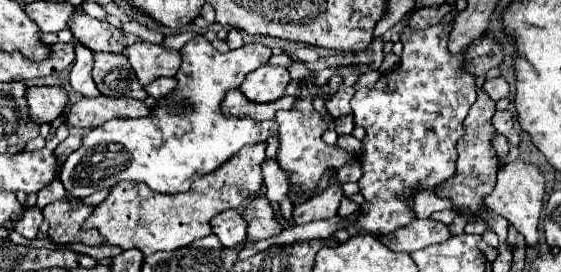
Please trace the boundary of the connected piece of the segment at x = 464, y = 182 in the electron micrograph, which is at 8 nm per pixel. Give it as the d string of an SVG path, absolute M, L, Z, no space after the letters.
M481 88L477 90L477 100L471 106L467 118L465 118L465 136L457 144L457 172L453 178L449 178L441 188L437 190L437 196L447 196L453 200L453 210L477 214L483 208L483 198L493 192L495 188L495 176L497 176L497 154L491 148L491 136L495 128L491 126L491 116L495 112L495 102L489 100L487 92Z

